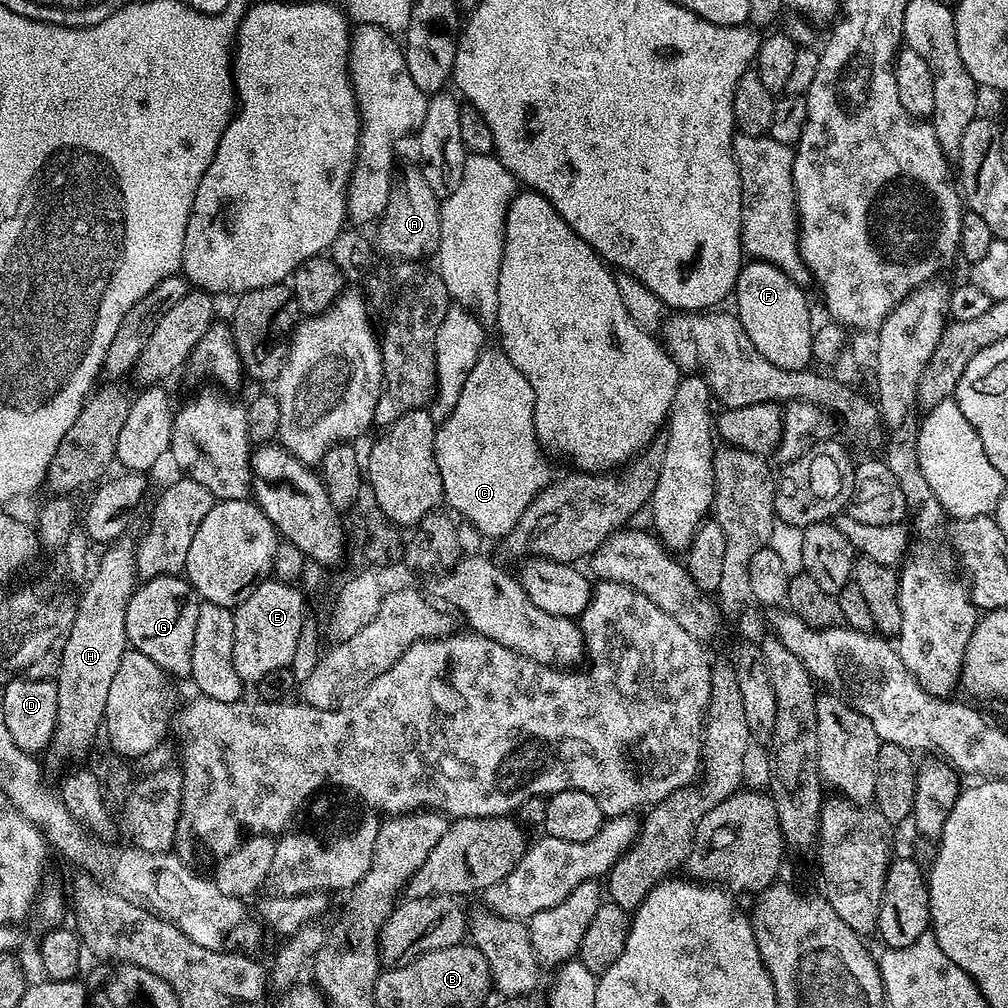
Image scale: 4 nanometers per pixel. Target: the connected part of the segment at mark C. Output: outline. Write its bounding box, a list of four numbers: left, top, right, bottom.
[436,346,554,538]

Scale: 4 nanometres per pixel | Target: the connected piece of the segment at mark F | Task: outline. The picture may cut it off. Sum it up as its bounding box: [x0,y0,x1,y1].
[734,260,814,371]

